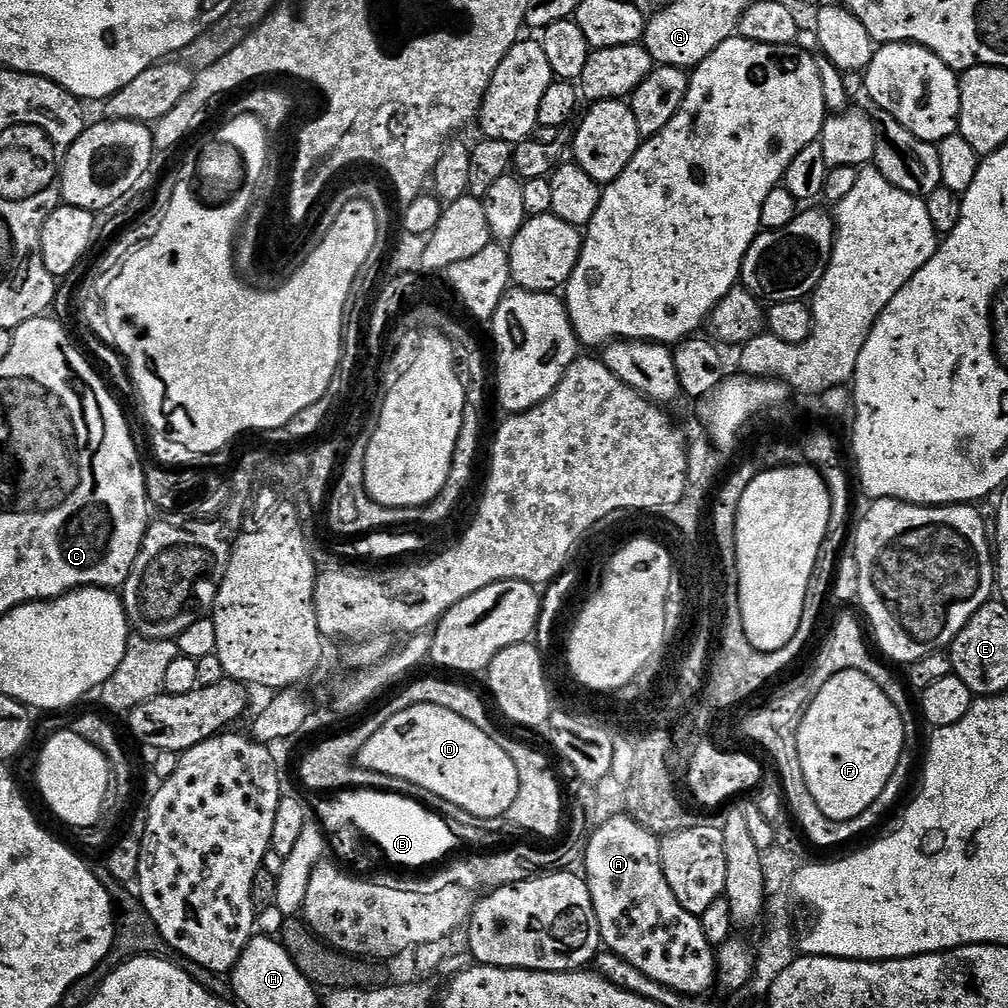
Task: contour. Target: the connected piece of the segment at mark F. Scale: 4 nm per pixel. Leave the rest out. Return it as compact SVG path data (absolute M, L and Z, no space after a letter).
M842 670L842 674L834 674L834 678L830 678L830 682L826 682L826 686L822 686L817 690L816 696L812 699L812 703L808 705L802 722L798 726L798 734L796 735L798 754L794 760L798 765L798 769L804 775L805 786L818 802L822 814L826 814L826 818L837 822L858 818L874 803L878 798L878 794L882 794L882 790L886 790L886 786L892 781L892 775L901 767L900 759L904 756L904 726L906 726L906 720L902 714L898 714L898 706L894 706L894 702L890 702L890 698L886 698L886 690L882 690L882 686L878 686L878 682L874 682L864 672Z

